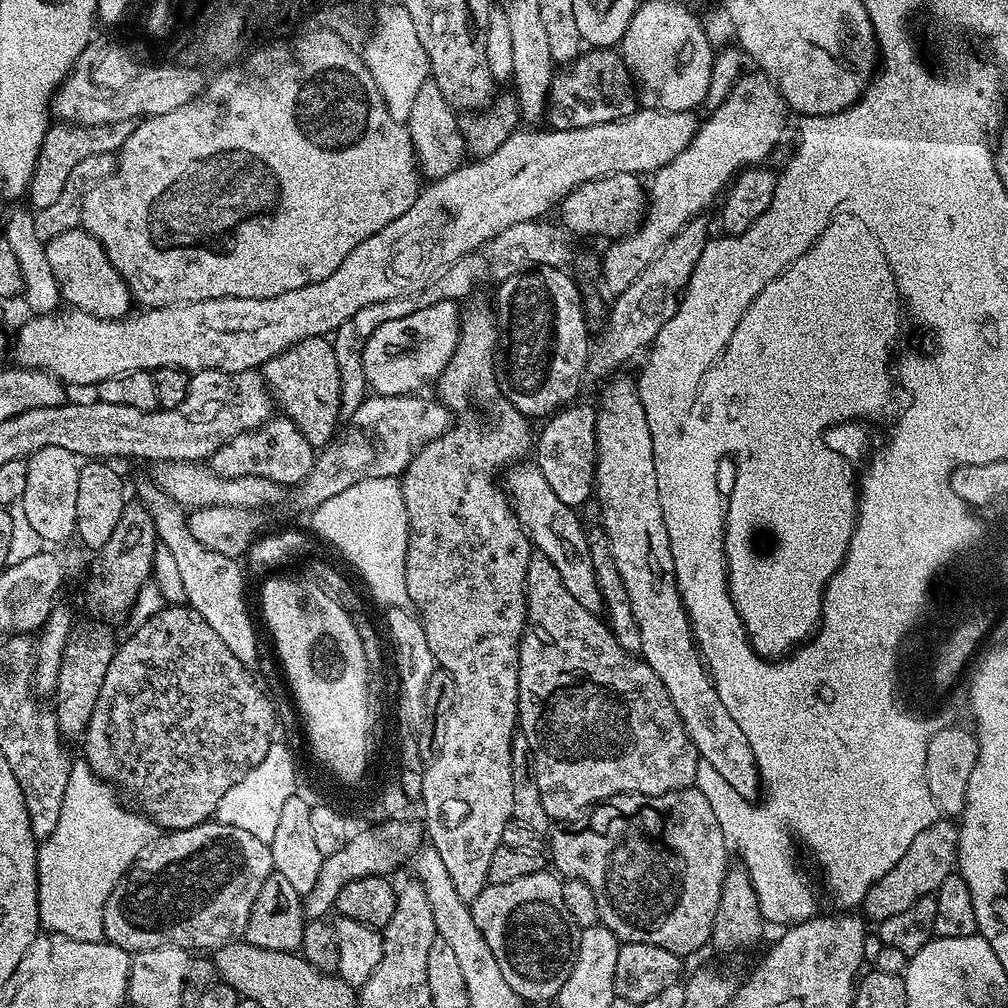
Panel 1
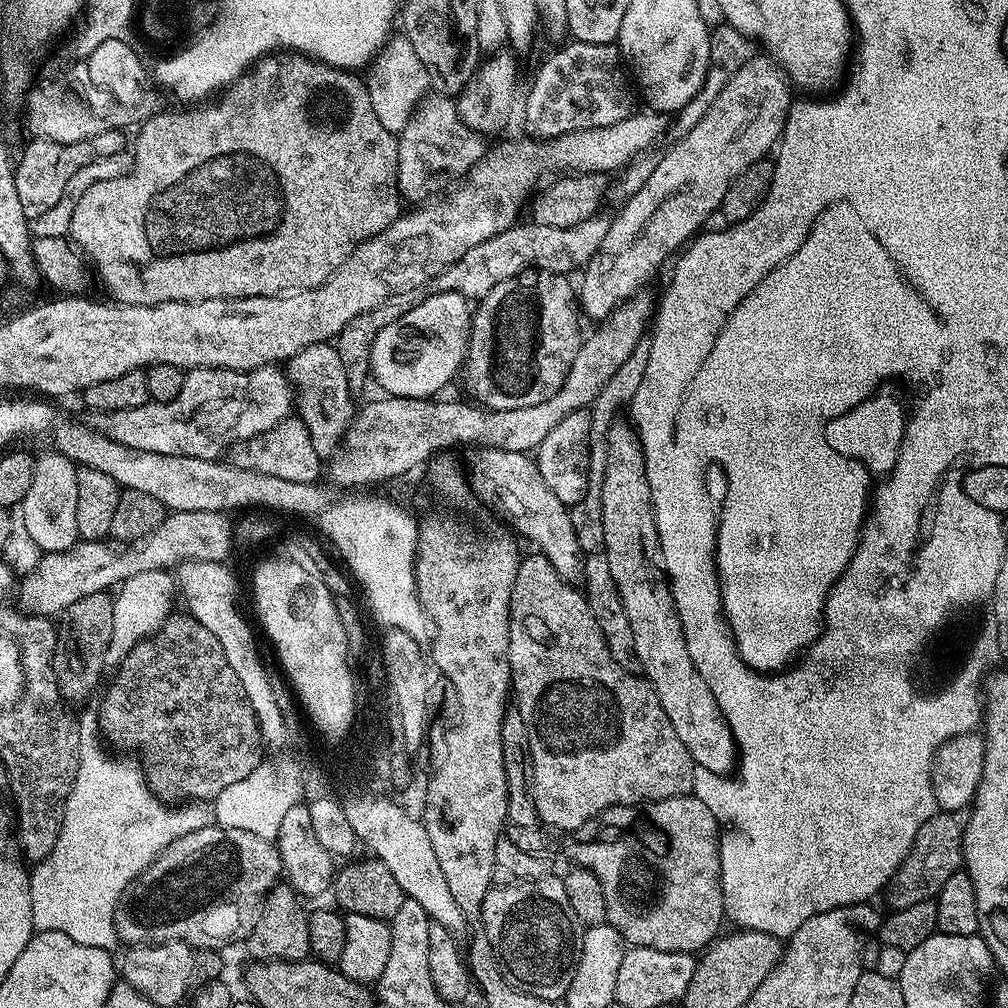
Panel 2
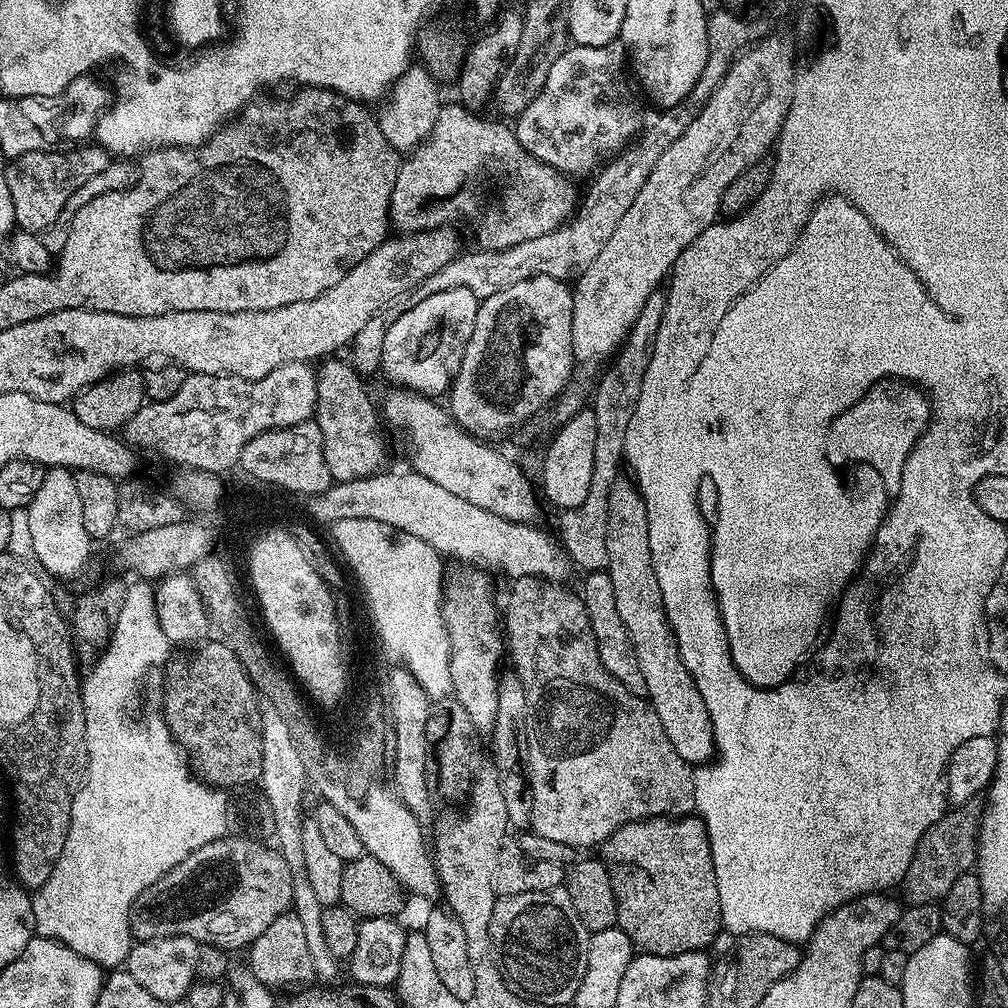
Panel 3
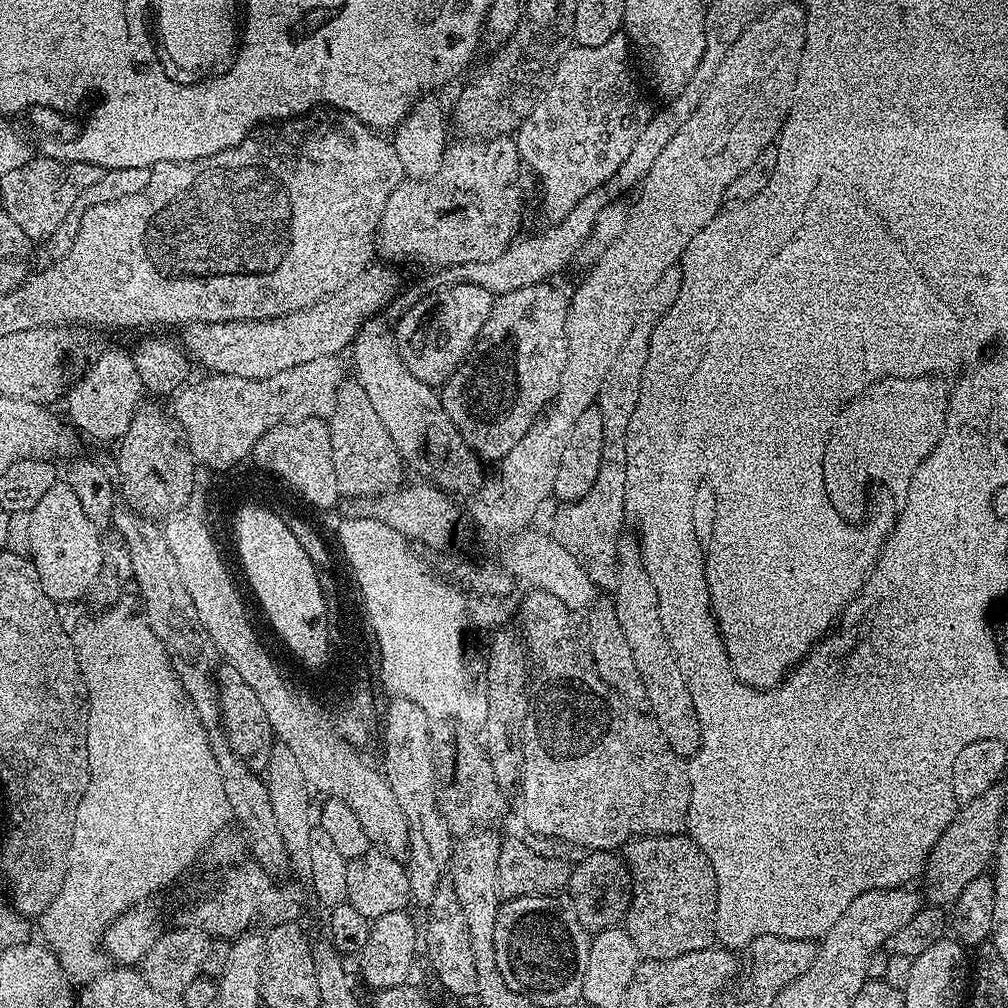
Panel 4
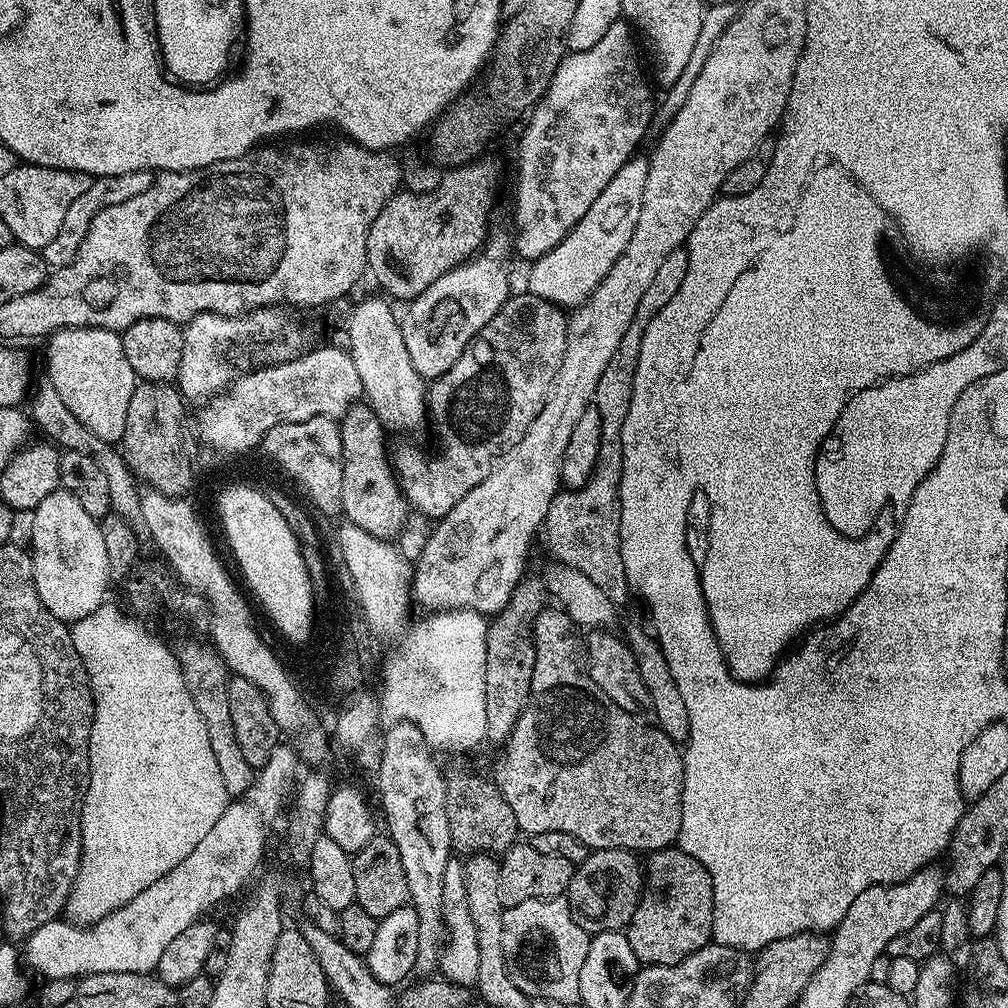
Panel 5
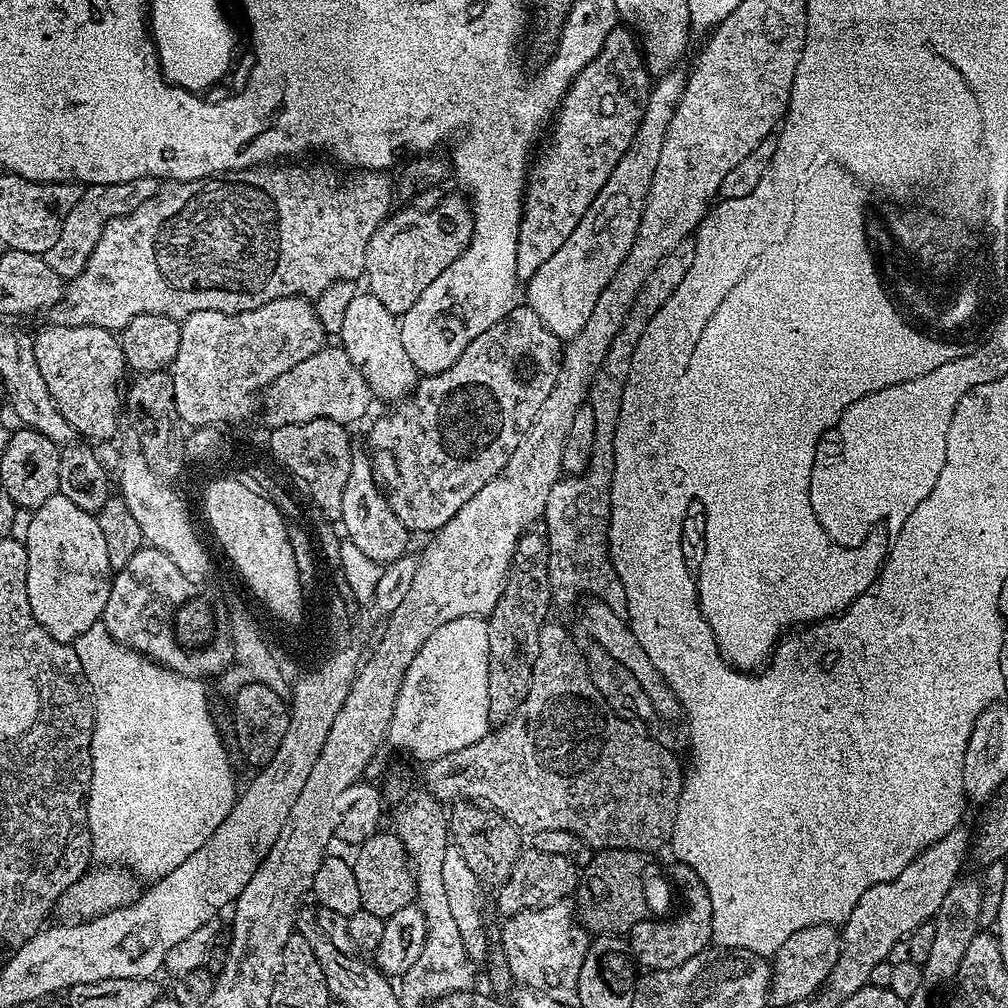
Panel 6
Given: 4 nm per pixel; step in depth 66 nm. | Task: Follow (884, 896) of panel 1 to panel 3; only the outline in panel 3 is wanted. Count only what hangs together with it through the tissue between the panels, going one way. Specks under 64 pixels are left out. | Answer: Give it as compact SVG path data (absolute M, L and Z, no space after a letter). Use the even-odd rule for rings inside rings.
M983 795L970 798L965 804L949 807L942 819L934 822L930 830L918 842L914 858L902 881L903 899L909 905L936 904L962 878L962 874L973 871L976 863L976 840L980 837L980 819L986 803Z

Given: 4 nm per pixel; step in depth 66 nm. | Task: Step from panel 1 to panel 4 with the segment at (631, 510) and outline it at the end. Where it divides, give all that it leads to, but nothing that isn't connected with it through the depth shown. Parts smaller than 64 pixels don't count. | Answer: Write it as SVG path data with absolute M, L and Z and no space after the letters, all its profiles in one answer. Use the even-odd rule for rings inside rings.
M628 534L621 535L620 544L616 547L618 563L614 583L614 603L618 614L618 626L626 634L626 642L630 642L630 654L634 654L634 666L642 674L642 686L646 686L646 708L656 725L662 730L666 742L679 756L690 758L700 745L700 727L698 714L694 710L694 698L690 698L690 690L686 686L686 678L674 658L674 650L670 646L670 638L666 638L666 630L662 630L662 618L658 614L658 594L654 590L654 582L646 574L640 563L640 546Z

